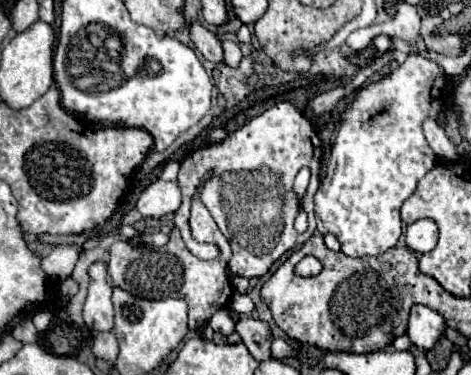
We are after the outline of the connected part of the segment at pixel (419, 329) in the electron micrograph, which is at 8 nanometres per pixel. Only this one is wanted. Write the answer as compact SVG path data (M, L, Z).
M422 304L412 306L410 322L408 322L408 336L410 336L412 344L416 344L420 350L428 352L438 344L438 340L444 336L444 332L446 332L446 322L436 310L422 306Z

